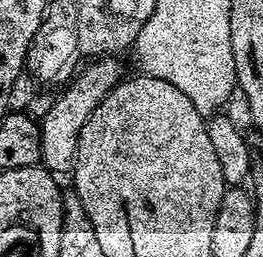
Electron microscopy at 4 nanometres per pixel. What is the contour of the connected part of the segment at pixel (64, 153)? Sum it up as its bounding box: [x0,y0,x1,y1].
[40,58,124,174]

